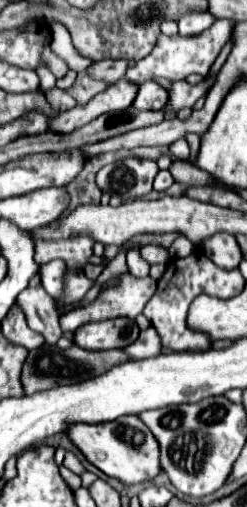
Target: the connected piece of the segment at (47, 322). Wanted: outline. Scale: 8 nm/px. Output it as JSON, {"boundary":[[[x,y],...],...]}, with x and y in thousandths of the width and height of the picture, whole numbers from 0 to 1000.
{"boundary":[[[174,564],[109,568],[77,580],[69,600],[93,607],[109,623],[109,643],[158,659],[174,659],[182,675],[223,682],[247,667],[239,647],[239,615],[223,607],[215,588],[174,572]]]}

